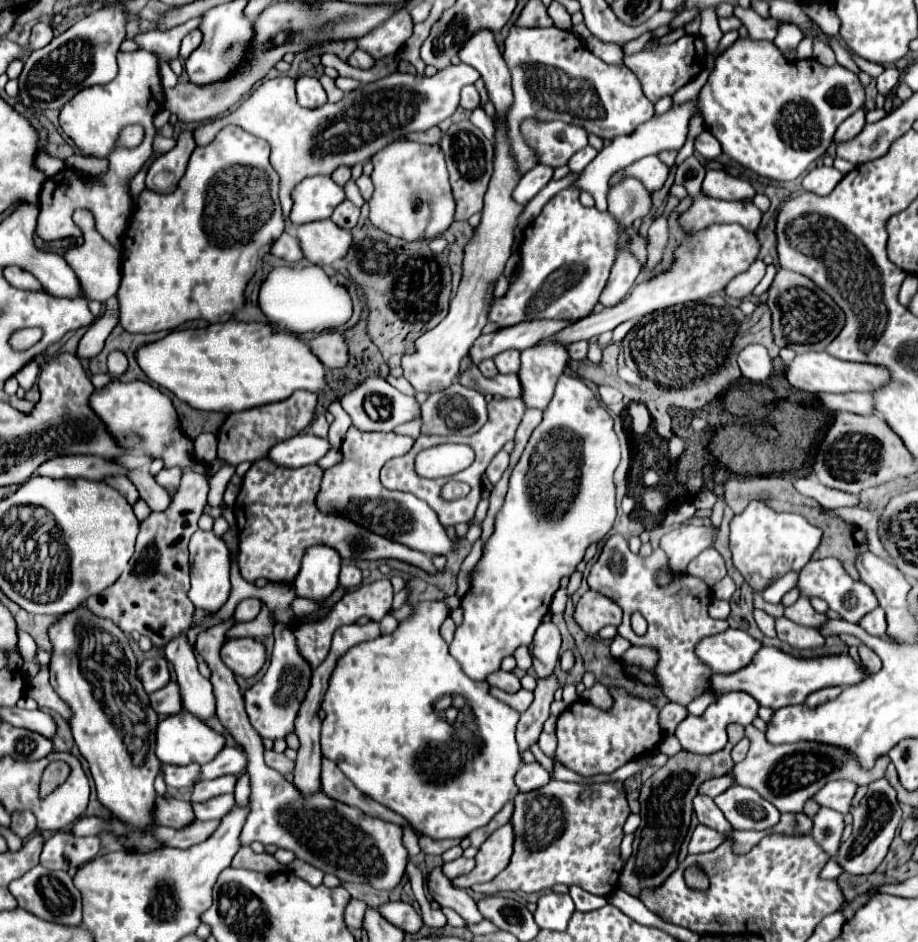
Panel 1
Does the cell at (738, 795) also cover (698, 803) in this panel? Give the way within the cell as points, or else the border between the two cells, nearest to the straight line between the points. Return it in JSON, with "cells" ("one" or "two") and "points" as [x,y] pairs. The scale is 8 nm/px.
{"cells":"two","points":[[714,799],[715,804],[717,804],[717,806],[721,809],[722,815],[725,815],[725,818],[734,826],[734,831]]}

